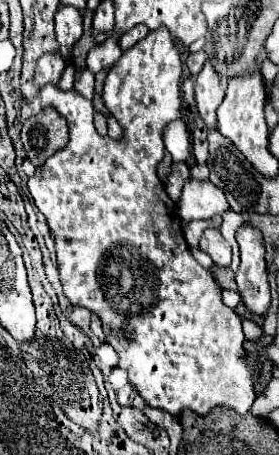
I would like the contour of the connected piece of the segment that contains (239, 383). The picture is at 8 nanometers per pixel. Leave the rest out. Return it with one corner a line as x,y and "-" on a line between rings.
165,27
149,31
145,39
123,51
117,65
113,65
105,77
105,107
123,127
121,159
117,155
117,139
101,137
95,131
91,101
77,91
61,91
57,87
65,67
67,57
61,51
45,53
37,61
33,83
41,89
43,107
47,107
49,91
49,105
67,119
71,141
63,151
49,157
27,183
37,209
45,215
53,233
65,297
73,305
87,307
99,315
107,343
119,353
119,367
129,373
131,383
151,407
163,409
173,417
179,417
185,409
205,415
217,405
227,405
241,415
247,413
257,395
251,385
251,373
241,359
245,341
241,319
223,303
223,289
213,273
203,269
189,253
181,219
177,217
177,205
157,177
157,165
165,155
161,139
163,127
171,119
181,117
183,103
183,63
169,31

